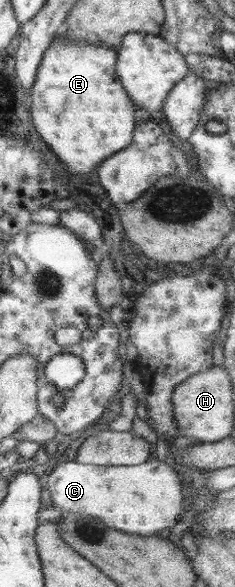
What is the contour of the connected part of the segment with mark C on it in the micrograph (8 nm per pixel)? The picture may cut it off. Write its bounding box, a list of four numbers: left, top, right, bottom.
[48,458,184,536]

